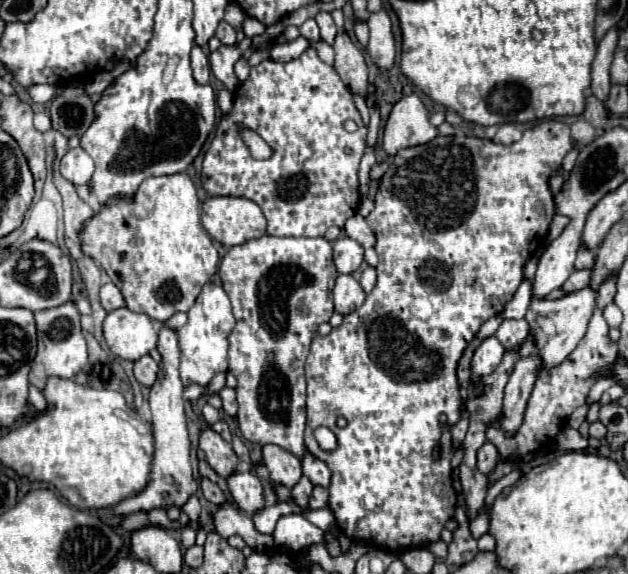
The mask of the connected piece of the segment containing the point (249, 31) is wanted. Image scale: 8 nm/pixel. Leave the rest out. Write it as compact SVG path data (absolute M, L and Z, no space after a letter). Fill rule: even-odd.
M247 17L242 25L242 30L245 36L253 37L265 32L265 25L261 24L258 20L254 18Z

